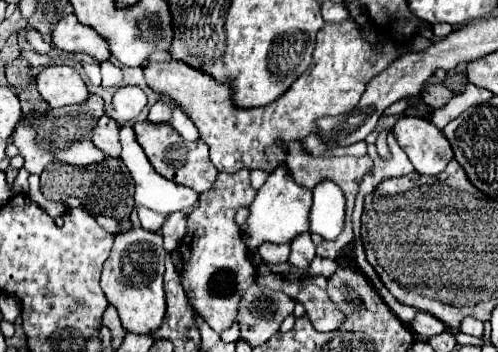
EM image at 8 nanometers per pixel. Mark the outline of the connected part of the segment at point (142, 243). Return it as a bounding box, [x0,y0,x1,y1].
[101,228,165,334]

